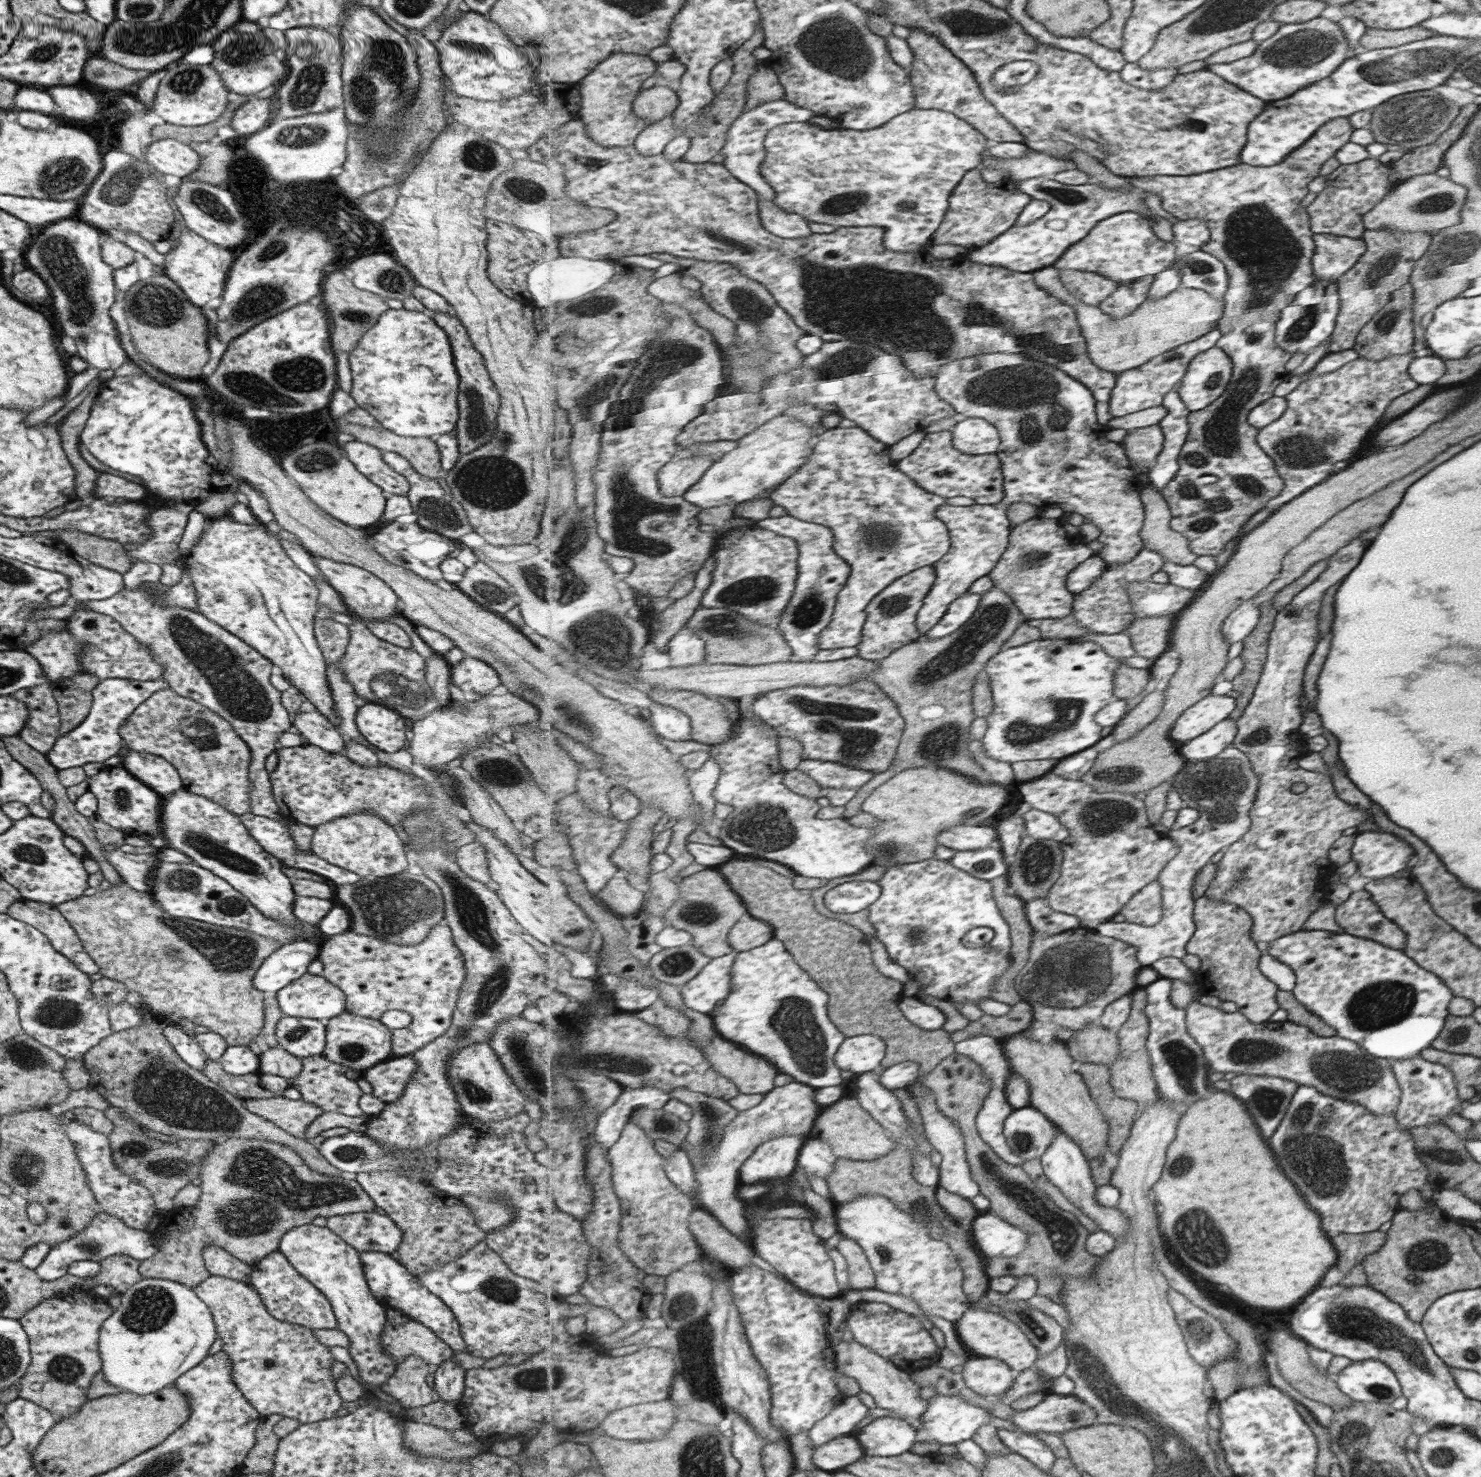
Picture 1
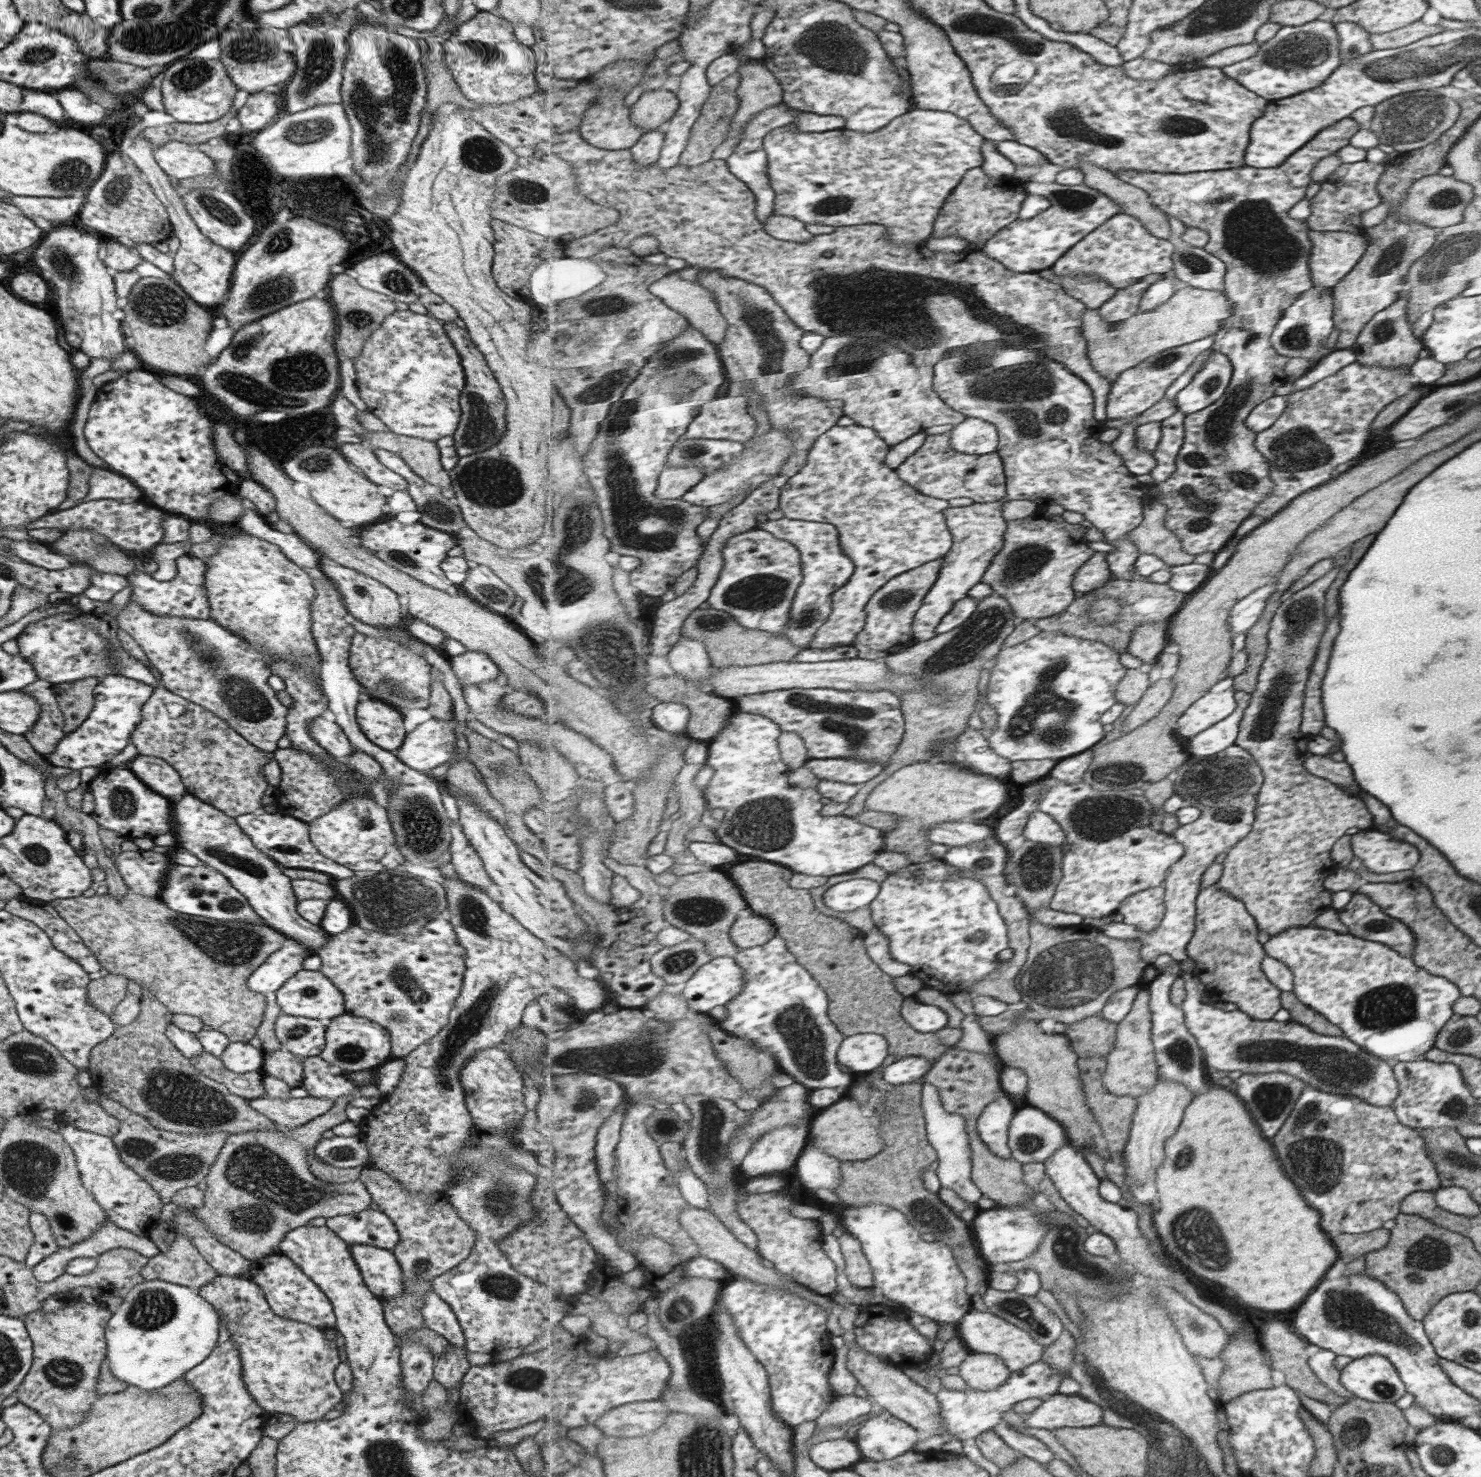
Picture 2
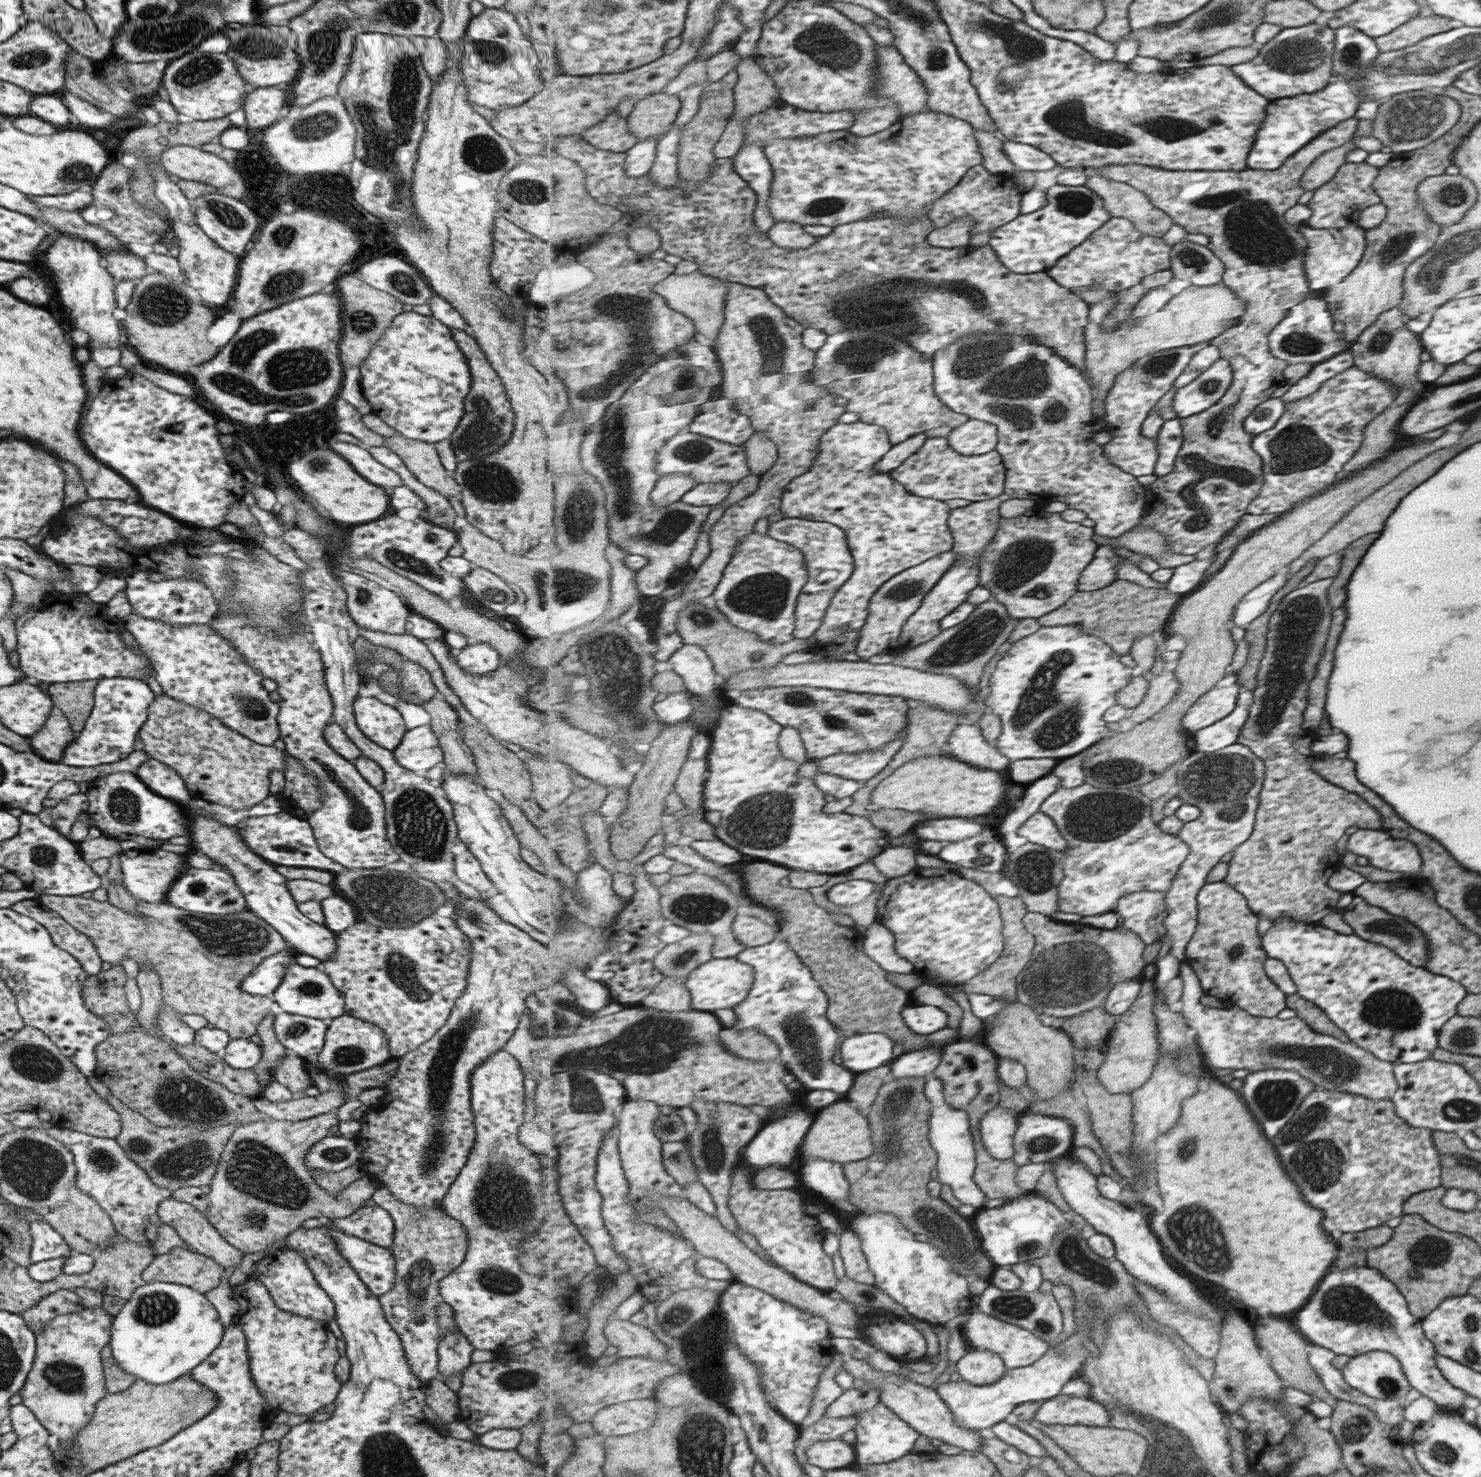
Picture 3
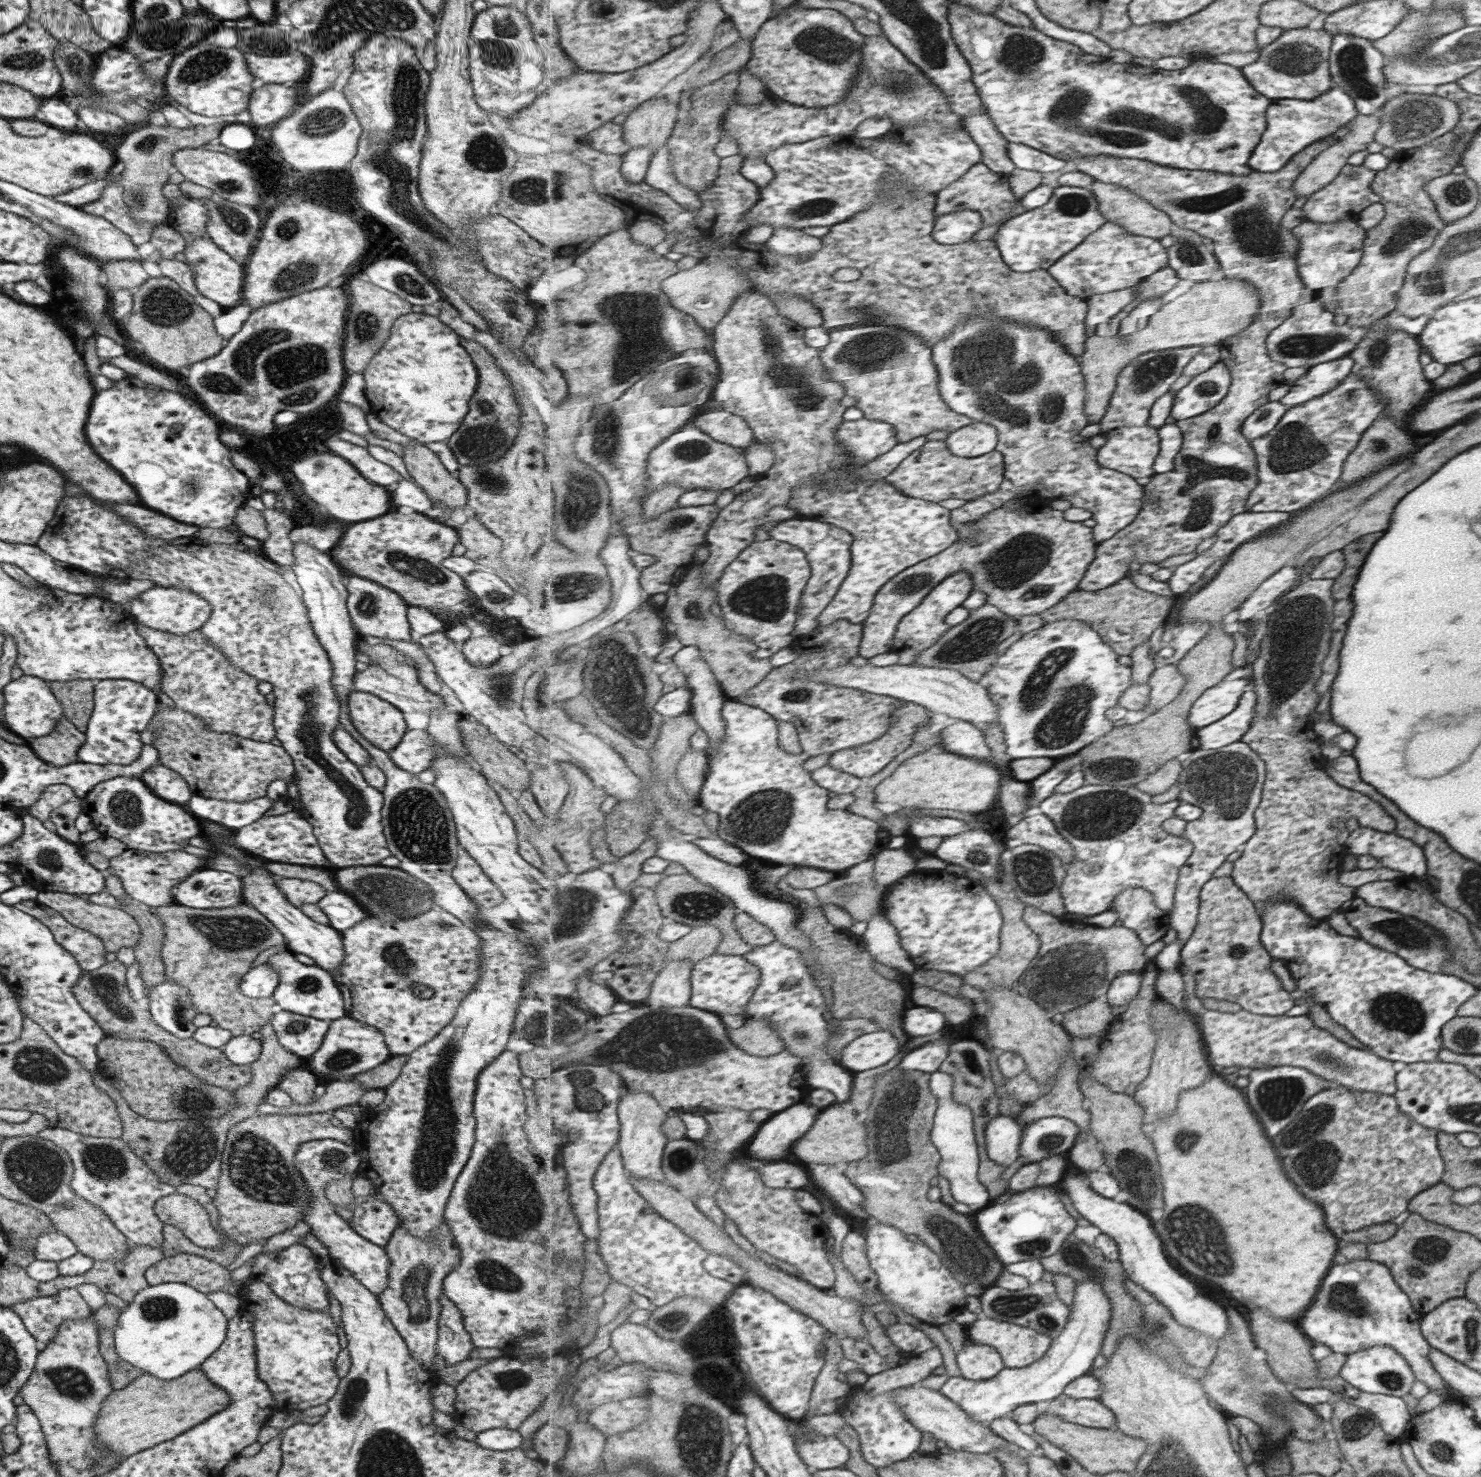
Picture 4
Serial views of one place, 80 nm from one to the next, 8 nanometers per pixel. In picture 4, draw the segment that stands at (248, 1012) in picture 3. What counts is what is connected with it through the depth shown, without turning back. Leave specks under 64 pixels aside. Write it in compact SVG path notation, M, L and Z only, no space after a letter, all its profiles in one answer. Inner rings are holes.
M38 892L34 900L44 907L57 911L68 924L93 934L98 940L101 940L106 953L116 952L121 946L136 947L137 942L141 940L141 930L136 920L121 909L97 906L73 894ZM242 901L233 908L219 910L195 910L179 905L168 905L151 908L152 913L161 919L163 941L160 946L160 957L164 966L164 976L168 981L175 981L186 988L189 1004L197 1013L209 1014L215 1026L228 1030L232 1036L250 1035L258 1032L261 1026L269 1021L272 1015L270 1007L275 1003L273 997L248 998L238 989L241 977L250 969L249 964L259 952L270 946L285 945L283 936L277 932L259 911Z

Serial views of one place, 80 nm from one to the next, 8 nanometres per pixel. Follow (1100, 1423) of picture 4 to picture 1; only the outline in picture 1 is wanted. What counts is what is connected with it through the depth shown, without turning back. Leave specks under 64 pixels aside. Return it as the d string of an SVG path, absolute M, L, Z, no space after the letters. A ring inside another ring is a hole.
M1047 1394L1046 1399L1025 1411L1012 1409L1011 1423L1027 1432L1060 1434L1068 1430L1098 1425L1097 1412L1074 1395Z

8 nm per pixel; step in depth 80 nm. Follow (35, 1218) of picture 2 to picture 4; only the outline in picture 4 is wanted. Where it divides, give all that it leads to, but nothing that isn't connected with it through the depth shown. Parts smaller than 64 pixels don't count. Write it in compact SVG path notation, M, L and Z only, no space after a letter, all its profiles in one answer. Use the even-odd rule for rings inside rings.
M39 1232L33 1258L42 1261L59 1262L77 1252L75 1245L59 1232Z

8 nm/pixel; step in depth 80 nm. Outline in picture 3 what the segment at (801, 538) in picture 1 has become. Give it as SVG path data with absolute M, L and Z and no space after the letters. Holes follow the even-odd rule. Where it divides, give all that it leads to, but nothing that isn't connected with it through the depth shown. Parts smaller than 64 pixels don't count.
M785 516L769 524L766 534L775 540L791 543L806 556L809 578L796 606L797 620L794 636L797 639L812 641L824 622L824 616L832 604L833 597L848 582L855 570L855 560L848 543L848 536L843 528L829 522Z

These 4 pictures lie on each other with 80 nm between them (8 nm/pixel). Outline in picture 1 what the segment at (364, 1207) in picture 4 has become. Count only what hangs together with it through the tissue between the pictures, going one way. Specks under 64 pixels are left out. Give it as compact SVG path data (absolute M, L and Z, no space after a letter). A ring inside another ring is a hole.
M375 1211L329 1216L325 1224L357 1252L391 1253L402 1241L397 1225L387 1215Z

